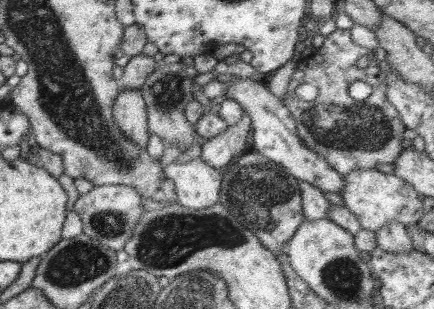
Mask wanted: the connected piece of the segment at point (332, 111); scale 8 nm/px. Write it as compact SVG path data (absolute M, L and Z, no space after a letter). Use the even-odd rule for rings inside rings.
M337 28L326 36L321 47L306 59L300 59L299 65L293 71L289 81L288 89L281 99L283 104L290 110L296 122L296 131L302 137L303 144L323 157L328 165L331 165L338 173L347 174L359 169L374 170L379 163L394 163L399 153L404 149L402 140L406 129L400 119L398 110L388 101L387 98L387 73L375 64L374 67L366 69L358 68L356 61L359 57L366 55L369 60L375 63L374 50L360 46L352 41L349 29ZM354 81L364 81L372 87L372 93L365 100L354 100L348 94L348 87ZM301 83L310 83L319 89L317 97L311 101L303 101L294 93L294 90Z

